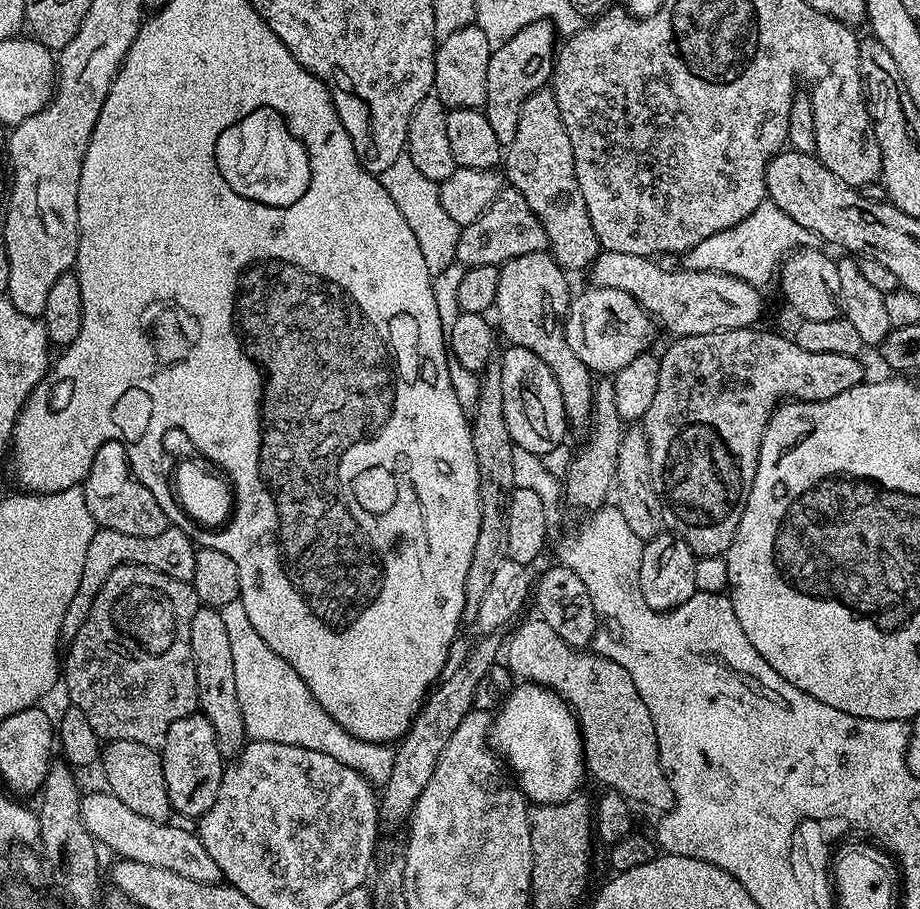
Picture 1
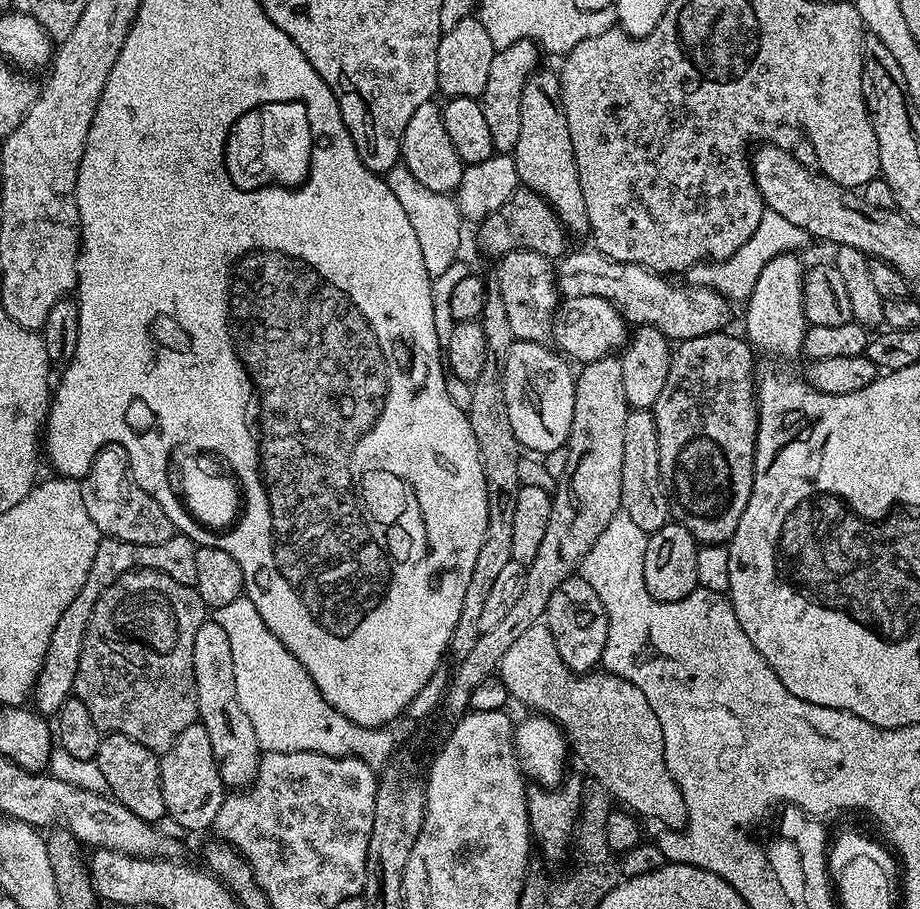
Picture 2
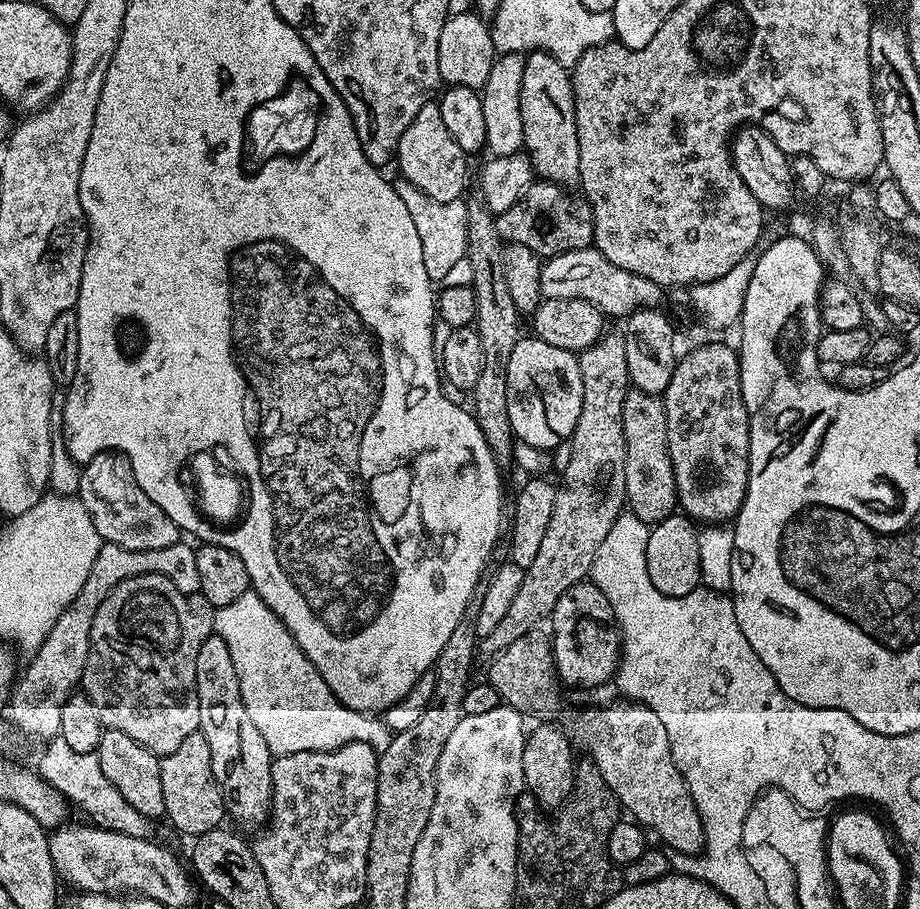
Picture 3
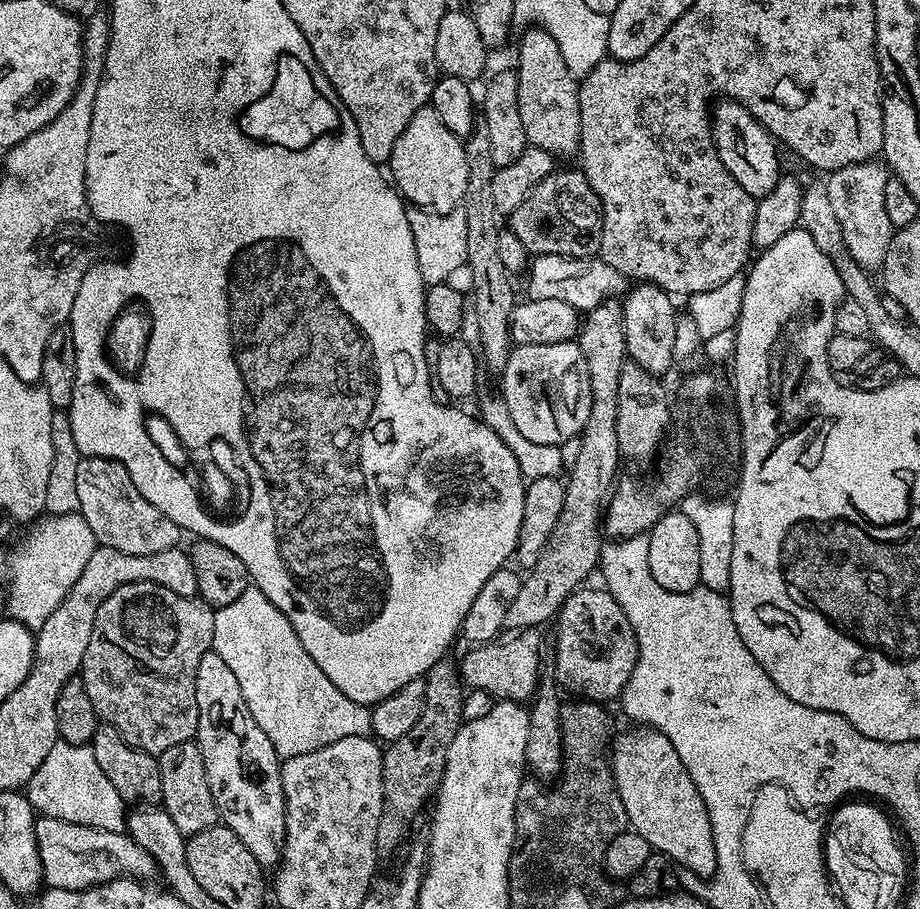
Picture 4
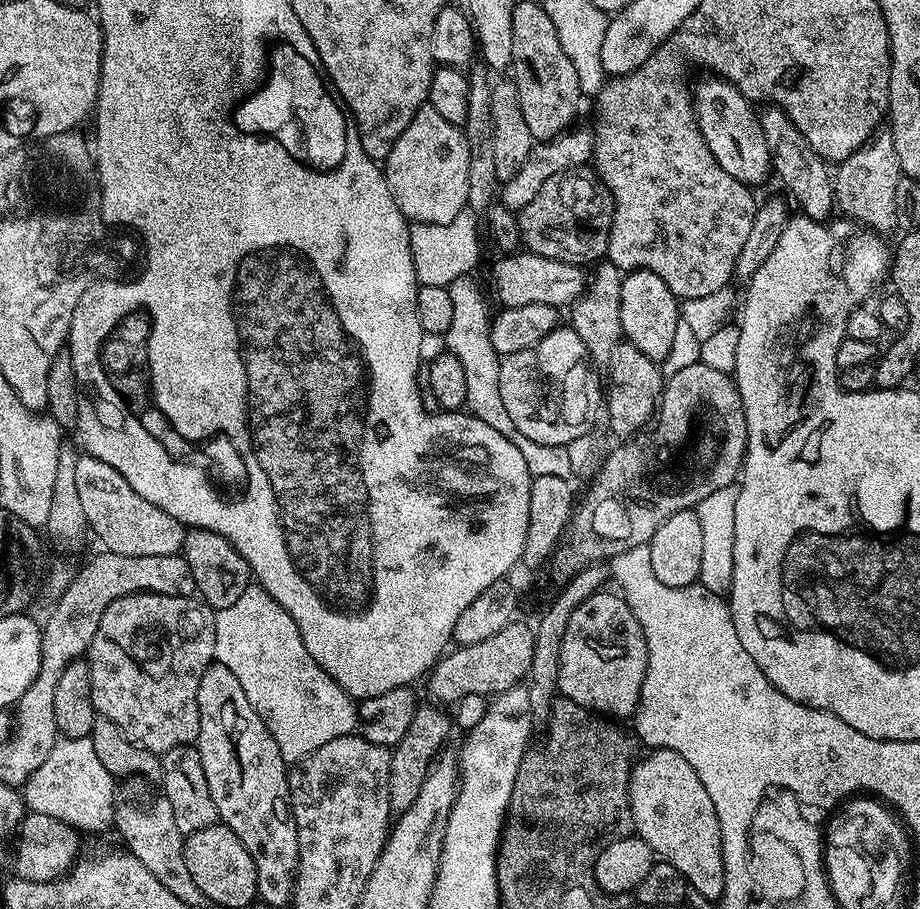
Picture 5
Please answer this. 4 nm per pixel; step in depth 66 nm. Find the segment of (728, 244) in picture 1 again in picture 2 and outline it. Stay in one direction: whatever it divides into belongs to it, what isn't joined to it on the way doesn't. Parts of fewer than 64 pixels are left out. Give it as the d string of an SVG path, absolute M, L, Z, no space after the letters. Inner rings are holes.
M765 209L758 217L754 234L735 251L734 254L721 261L704 261L695 264L684 273L685 283L691 287L712 288L716 292L727 296L731 301L747 301L748 296L753 292L754 285L761 277L762 270L765 269L766 262L770 262L774 257L778 257L783 252L798 252L807 243L811 243L812 238L808 232L801 227L795 226L786 218L772 209Z

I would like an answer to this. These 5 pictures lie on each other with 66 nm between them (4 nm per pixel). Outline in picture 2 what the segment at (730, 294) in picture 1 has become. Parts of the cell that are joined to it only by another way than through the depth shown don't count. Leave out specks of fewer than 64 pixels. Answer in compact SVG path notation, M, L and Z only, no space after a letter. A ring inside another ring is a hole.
M595 250L571 252L569 251L554 268L556 287L561 297L606 298L618 309L629 325L650 324L662 330L662 334L672 342L698 338L729 327L728 319L732 316L731 310L728 309L730 300L712 288L691 286L675 288L668 281L671 279L667 275L651 272L650 269L637 264L623 264Z

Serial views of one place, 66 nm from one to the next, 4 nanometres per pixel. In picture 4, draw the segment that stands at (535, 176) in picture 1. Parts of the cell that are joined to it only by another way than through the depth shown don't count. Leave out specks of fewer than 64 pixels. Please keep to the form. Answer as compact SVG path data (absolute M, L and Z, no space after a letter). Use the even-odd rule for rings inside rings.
M533 26L523 34L525 36L520 40L520 65L515 65L514 71L518 78L518 111L528 143L531 147L546 150L553 158L575 157L580 146L580 86L577 77L567 69L558 44L547 29Z

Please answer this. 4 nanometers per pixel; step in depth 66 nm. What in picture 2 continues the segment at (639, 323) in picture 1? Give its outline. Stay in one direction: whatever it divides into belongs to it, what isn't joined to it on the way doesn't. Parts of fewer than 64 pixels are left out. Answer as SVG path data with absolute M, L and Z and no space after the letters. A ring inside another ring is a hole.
M569 296L561 299L556 310L556 319L552 322L552 340L555 347L565 357L573 361L580 360L581 365L619 353L629 335L629 325L618 309L606 298L597 296Z

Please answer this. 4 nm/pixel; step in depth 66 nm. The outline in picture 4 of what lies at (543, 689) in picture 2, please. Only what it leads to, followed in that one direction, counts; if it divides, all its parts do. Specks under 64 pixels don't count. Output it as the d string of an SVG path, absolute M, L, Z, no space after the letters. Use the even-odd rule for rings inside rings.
M525 628L515 634L491 640L489 644L469 647L464 661L461 659L458 664L461 681L469 689L486 690L497 701L531 701L532 697L536 695L536 683L540 681L542 667L540 634L537 629ZM651 726L633 728L636 728L633 732L624 732L621 736L619 733L610 744L614 782L618 786L622 806L626 806L631 831L642 834L642 838L646 838L650 847L659 855L668 857L673 865L684 864L682 866L684 872L715 873L716 839L710 826L710 814L706 810L706 802L702 802L702 794L698 794L698 786L694 786L694 778L690 778L686 766L682 766L682 758L678 758L678 750L670 746L670 738L666 738L666 734Z

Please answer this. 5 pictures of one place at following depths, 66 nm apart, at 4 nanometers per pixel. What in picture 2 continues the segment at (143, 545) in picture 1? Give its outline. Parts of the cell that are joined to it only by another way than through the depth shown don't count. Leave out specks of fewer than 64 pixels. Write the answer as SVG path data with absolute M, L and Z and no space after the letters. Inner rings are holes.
M179 534L166 538L166 542L158 542L158 546L138 546L134 542L101 539L98 554L94 554L94 562L90 562L86 582L82 582L82 590L74 594L74 602L66 606L62 618L58 618L58 626L54 626L50 634L50 646L46 646L46 658L42 662L42 670L38 674L35 686L32 687L30 697L36 712L55 714L73 695L72 687L78 674L78 658L82 658L82 642L86 638L86 626L90 626L90 614L94 614L94 606L106 590L106 586L122 578L122 574L135 572L138 568L153 568L156 572L174 578L174 582L195 585L198 578L197 547L198 545L189 536Z

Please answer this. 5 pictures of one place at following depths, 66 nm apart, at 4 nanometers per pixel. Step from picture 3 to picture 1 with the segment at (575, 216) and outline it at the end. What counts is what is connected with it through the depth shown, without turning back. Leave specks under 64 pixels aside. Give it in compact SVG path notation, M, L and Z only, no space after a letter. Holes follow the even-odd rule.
M511 186L501 187L498 198L490 202L490 206L474 222L463 225L458 238L458 250L456 251L456 263L465 268L474 266L504 265L508 260L519 258L524 254L543 252L548 248L546 230L542 222L530 210L526 198L518 194L518 190Z

